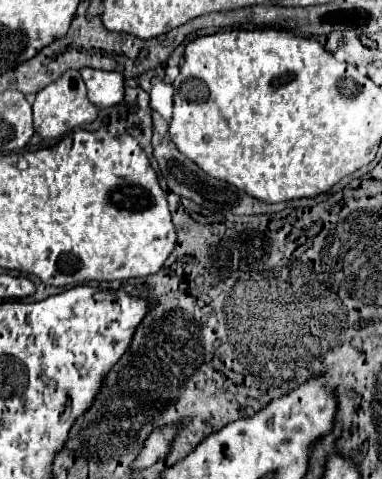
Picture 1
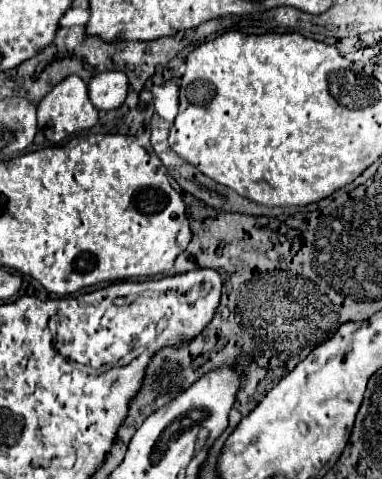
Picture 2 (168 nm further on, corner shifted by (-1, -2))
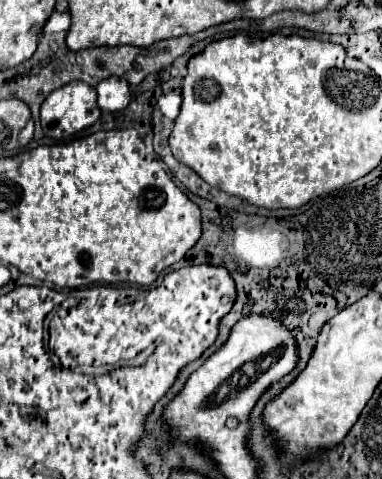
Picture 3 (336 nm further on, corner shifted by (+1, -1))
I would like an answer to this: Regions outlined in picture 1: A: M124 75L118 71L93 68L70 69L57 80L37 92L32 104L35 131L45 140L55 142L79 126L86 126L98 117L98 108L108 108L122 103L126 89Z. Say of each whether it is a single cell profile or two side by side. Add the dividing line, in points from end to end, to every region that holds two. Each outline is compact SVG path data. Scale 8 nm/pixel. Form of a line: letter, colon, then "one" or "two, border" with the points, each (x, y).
A: two, border (80, 70), (86, 96), (98, 107)

